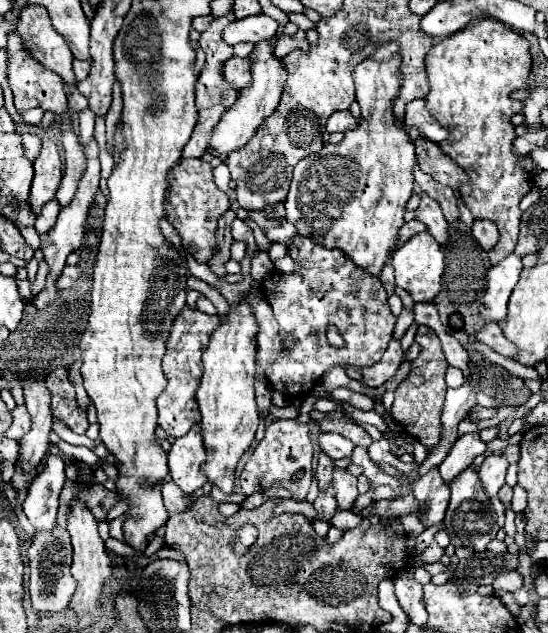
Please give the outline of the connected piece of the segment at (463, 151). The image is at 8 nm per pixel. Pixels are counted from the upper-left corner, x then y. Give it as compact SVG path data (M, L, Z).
M483 18L435 44L425 56L425 70L431 88L425 98L427 110L443 126L451 128L449 138L439 146L471 178L471 186L458 190L459 197L474 218L493 220L499 228L497 247L488 252L491 265L495 266L517 244L519 200L531 190L529 176L511 152L511 142L515 140L511 116L521 112L521 102L509 98L513 90L529 86L529 42L501 20Z

